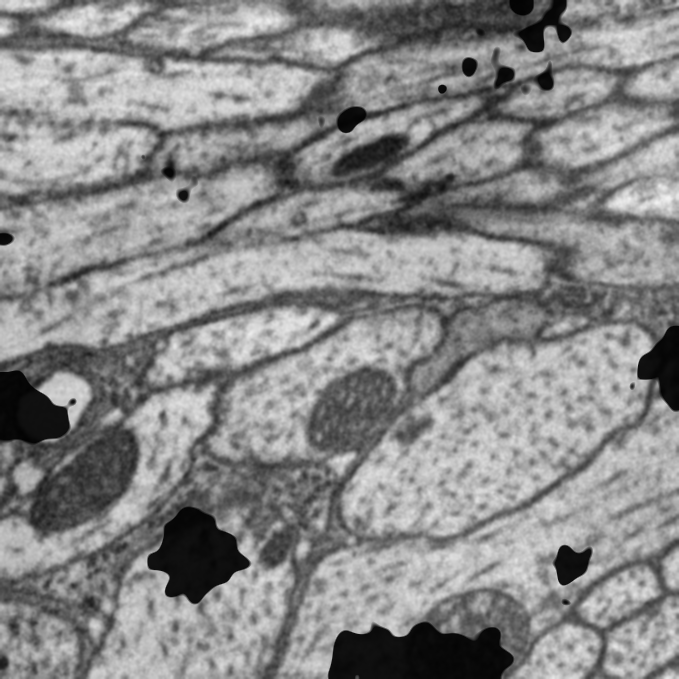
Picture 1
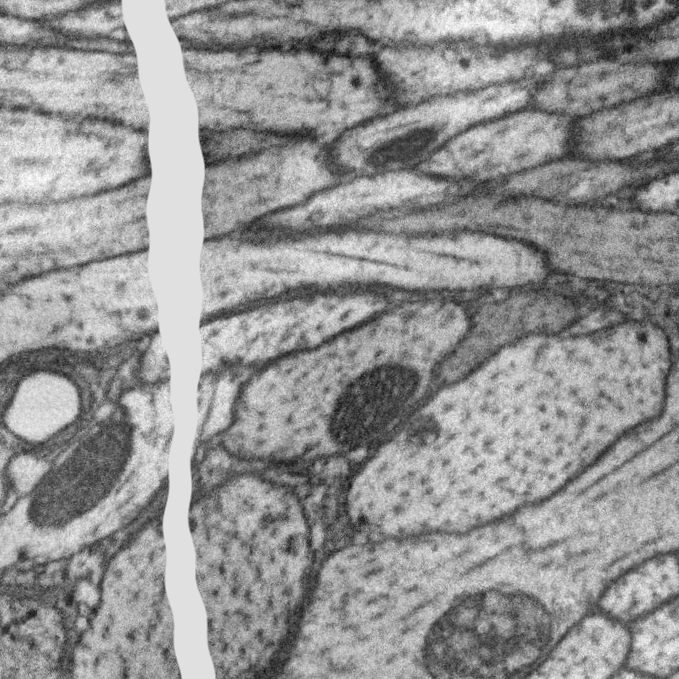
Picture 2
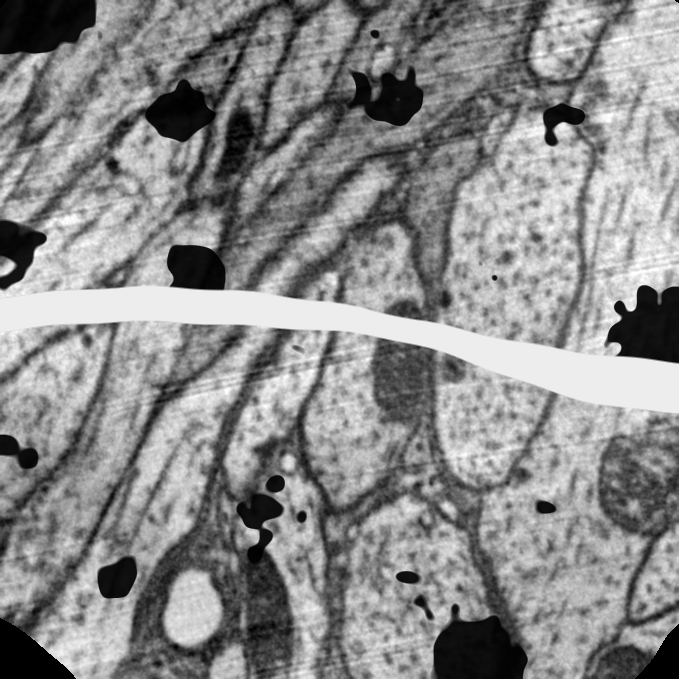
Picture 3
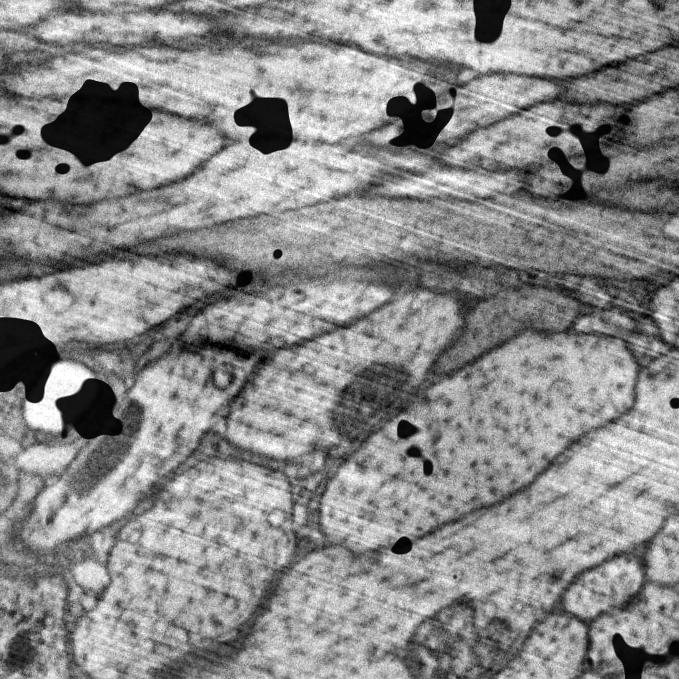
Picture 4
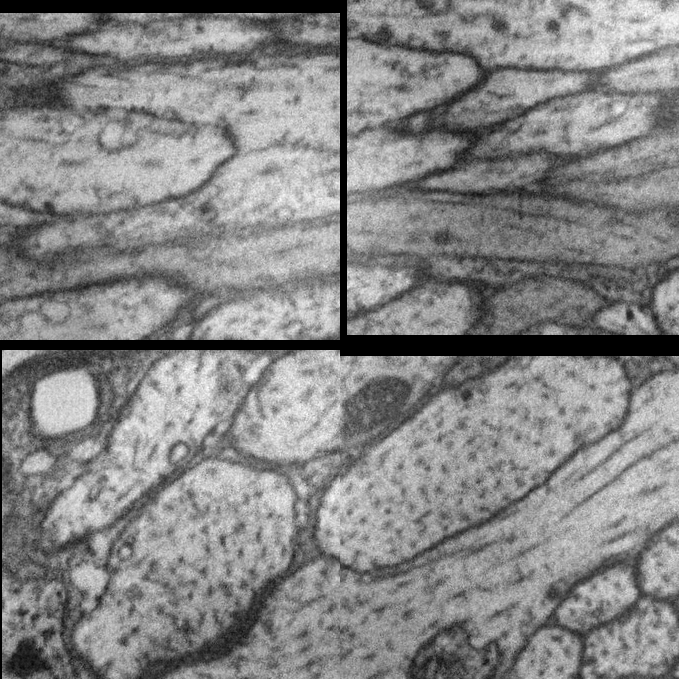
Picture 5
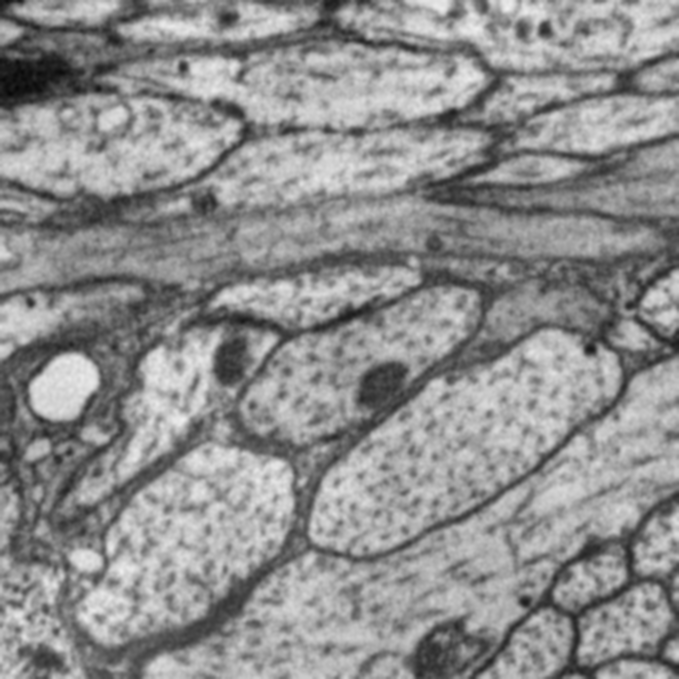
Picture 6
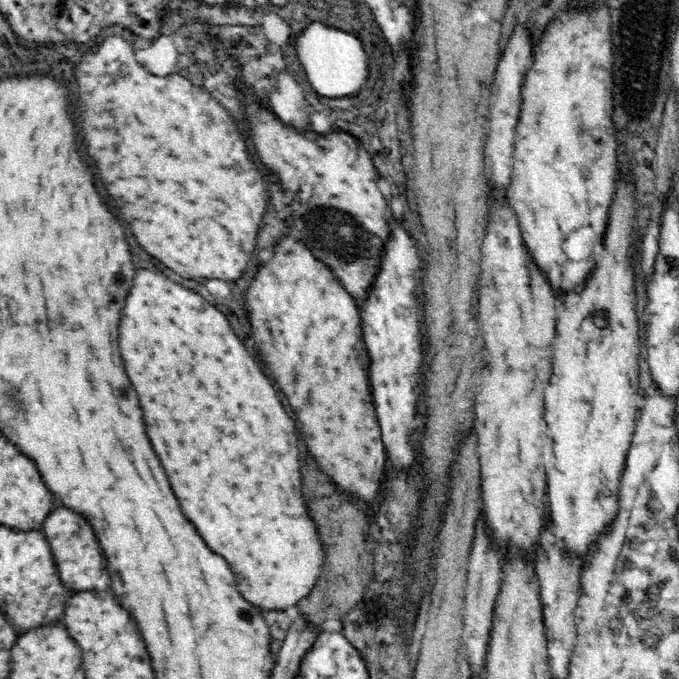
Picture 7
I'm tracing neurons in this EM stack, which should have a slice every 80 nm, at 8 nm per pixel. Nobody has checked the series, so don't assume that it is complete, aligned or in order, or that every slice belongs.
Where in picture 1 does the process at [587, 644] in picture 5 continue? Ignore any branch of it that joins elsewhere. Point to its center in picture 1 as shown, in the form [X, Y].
[664, 633]

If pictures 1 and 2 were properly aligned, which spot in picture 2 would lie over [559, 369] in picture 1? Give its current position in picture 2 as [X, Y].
[578, 367]

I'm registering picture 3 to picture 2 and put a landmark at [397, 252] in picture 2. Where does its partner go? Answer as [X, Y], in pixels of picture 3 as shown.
[304, 237]

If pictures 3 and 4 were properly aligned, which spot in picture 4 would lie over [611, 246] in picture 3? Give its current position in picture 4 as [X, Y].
[571, 492]

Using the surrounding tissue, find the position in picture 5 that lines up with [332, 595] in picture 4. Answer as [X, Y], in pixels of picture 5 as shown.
[333, 605]

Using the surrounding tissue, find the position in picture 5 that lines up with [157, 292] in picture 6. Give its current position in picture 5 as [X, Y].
[157, 305]

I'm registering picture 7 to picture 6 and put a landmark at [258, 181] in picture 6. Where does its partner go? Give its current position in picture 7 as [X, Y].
[507, 280]

